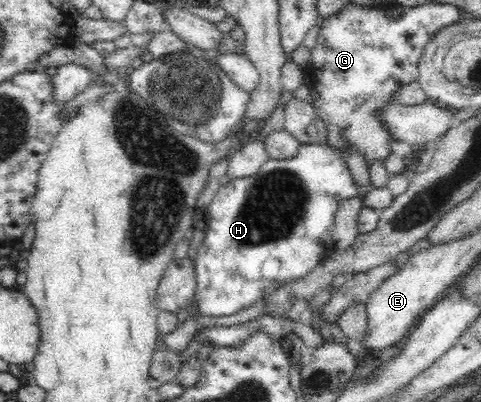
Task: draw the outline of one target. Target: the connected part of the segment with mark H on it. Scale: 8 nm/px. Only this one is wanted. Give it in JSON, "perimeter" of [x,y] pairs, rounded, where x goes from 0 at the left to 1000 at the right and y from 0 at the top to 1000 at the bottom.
{"perimeter":[[[628,358],[609,393],[593,398],[557,393],[545,408],[545,418],[530,435],[520,435],[511,443],[482,445],[468,460],[455,465],[455,473],[443,490],[441,500],[424,515],[424,542],[432,565],[424,567],[424,595],[420,604],[407,614],[405,639],[405,687],[407,687],[407,729],[405,751],[414,764],[418,784],[437,784],[437,789],[457,789],[457,784],[486,784],[503,769],[524,761],[545,744],[559,724],[574,714],[576,706],[607,701],[620,692],[632,689],[644,679],[657,659],[686,637],[696,614],[696,600],[690,592],[694,575],[694,547],[703,505],[711,495],[740,490],[746,483],[746,460],[740,460],[721,400],[717,398],[715,378],[701,366],[686,366],[674,358]]]}

